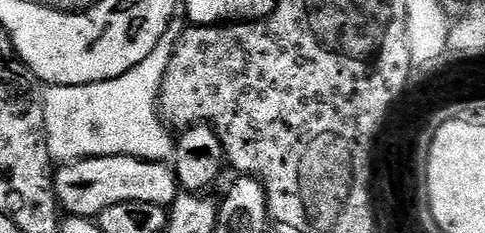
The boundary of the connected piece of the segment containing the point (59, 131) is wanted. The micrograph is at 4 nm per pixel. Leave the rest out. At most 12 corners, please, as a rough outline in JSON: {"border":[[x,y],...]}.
{"border":[[181,38],[120,78],[44,92],[51,161],[169,161],[158,91]]}

